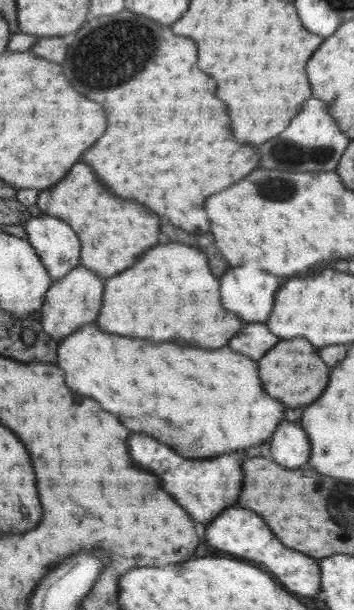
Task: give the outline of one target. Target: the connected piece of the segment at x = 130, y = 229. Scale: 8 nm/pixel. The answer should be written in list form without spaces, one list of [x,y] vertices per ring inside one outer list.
[[[76,164],[60,184],[39,191],[38,208],[42,214],[66,220],[80,240],[80,264],[106,280],[128,266],[136,264],[138,256],[158,244],[160,218],[144,204],[118,198],[106,190],[92,166]]]

